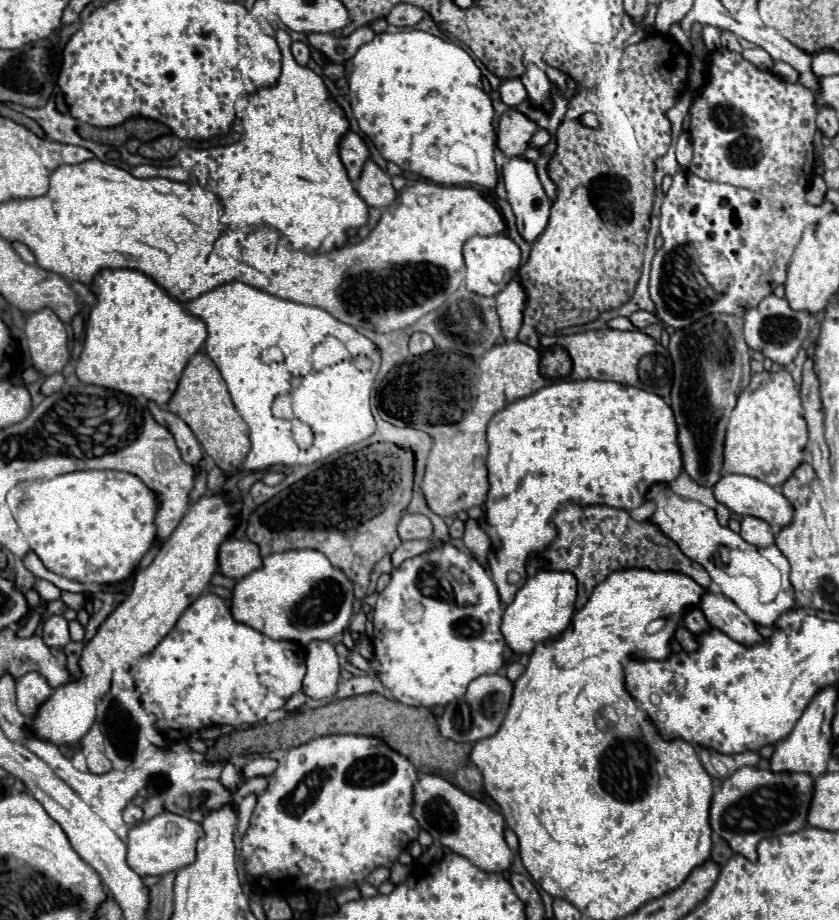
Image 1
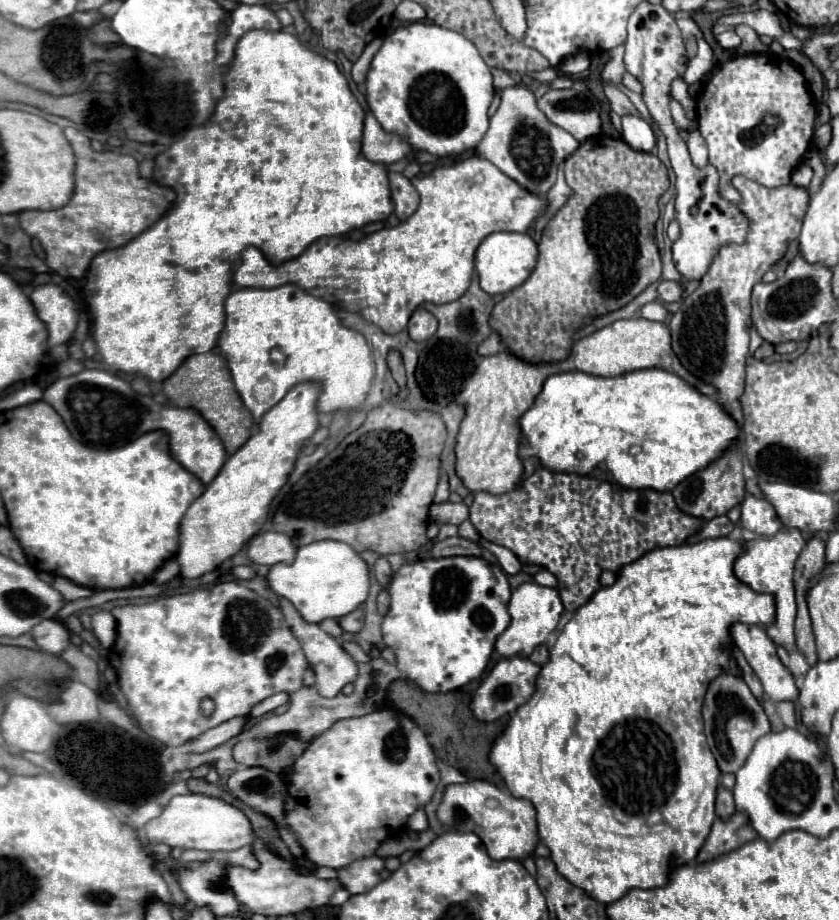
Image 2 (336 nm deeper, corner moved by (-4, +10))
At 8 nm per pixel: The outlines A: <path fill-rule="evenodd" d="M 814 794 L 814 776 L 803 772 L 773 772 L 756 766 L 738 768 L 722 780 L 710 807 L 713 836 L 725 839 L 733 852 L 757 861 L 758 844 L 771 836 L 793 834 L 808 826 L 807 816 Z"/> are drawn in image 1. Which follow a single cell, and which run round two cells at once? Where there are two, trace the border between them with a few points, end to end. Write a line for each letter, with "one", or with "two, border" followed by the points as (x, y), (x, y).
A: one

